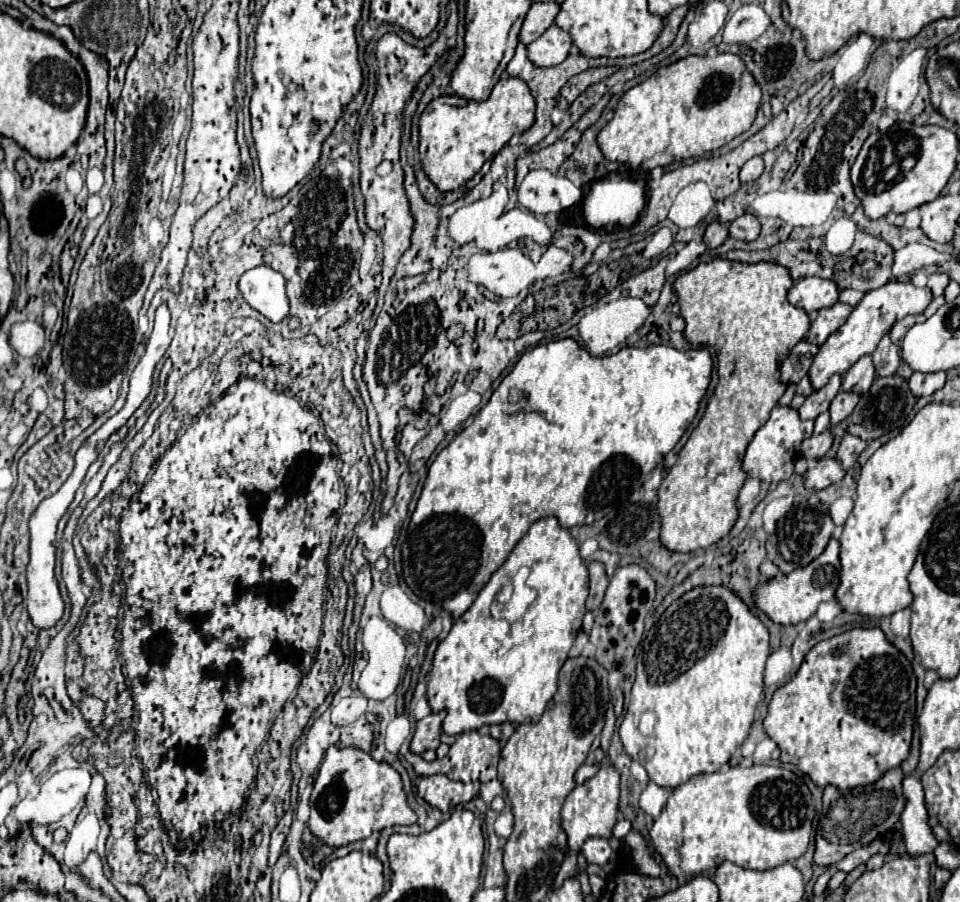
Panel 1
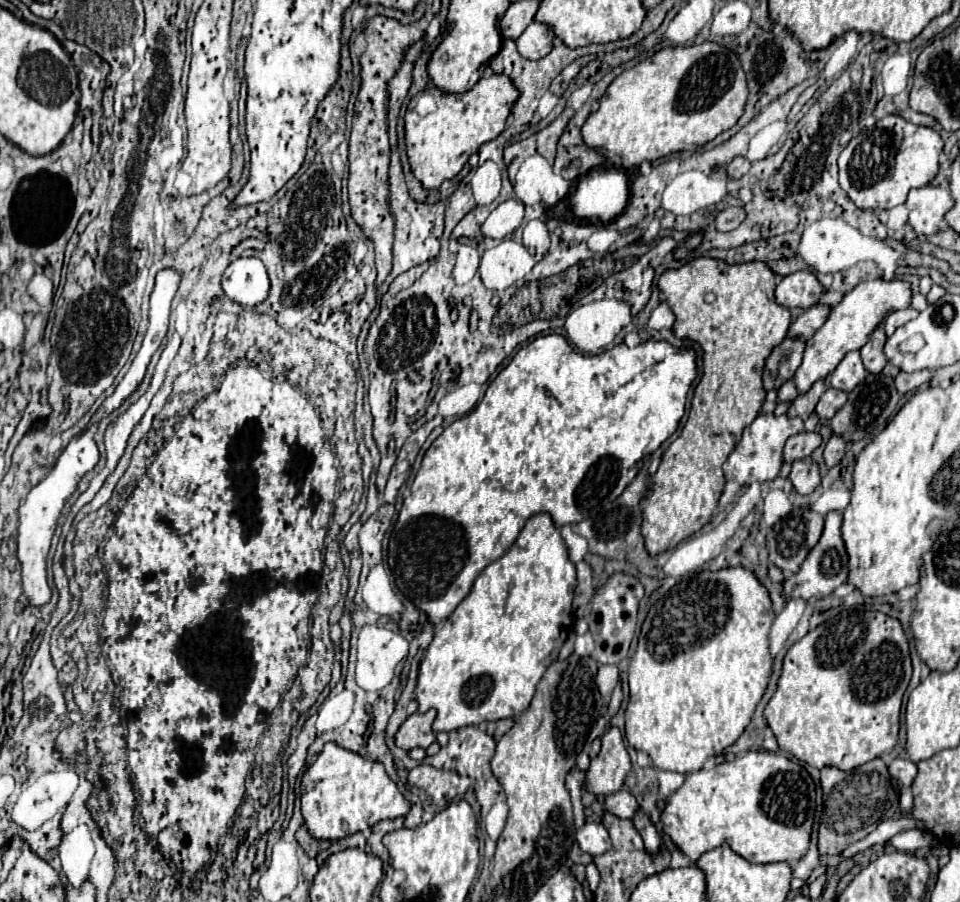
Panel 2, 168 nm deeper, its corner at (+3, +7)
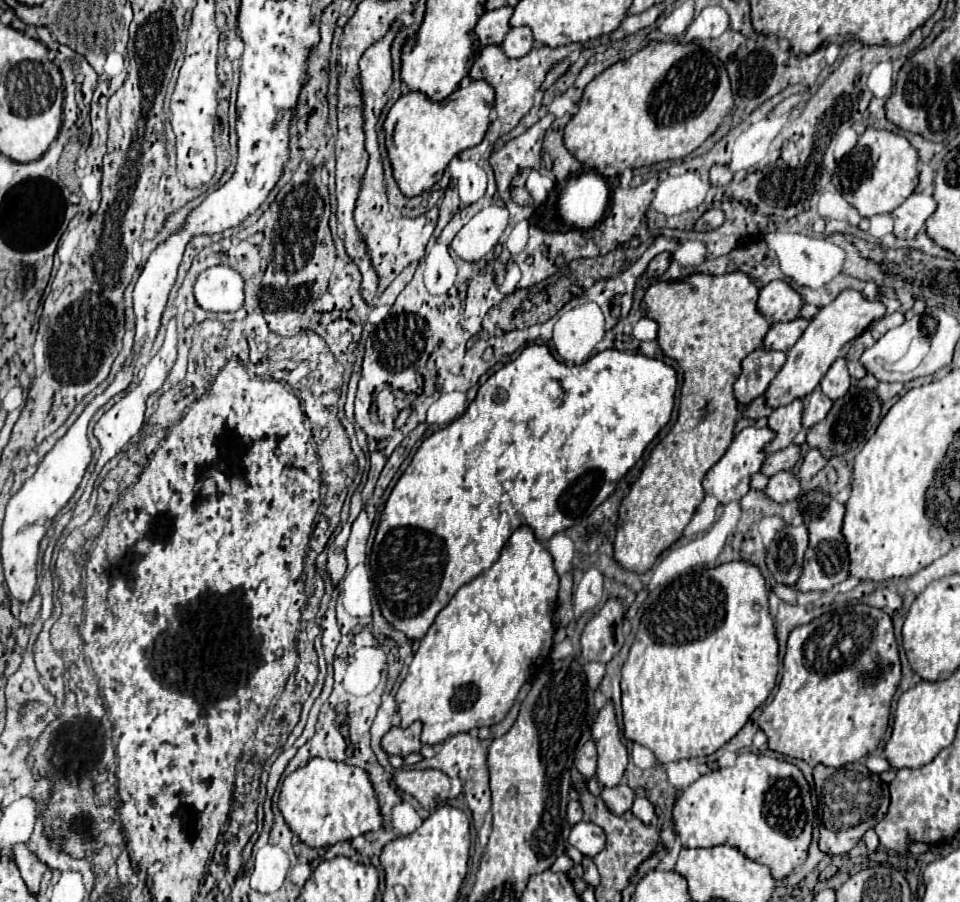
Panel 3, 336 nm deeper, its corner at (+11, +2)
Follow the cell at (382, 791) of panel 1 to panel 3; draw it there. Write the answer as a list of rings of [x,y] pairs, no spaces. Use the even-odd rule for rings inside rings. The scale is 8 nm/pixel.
[[[312,758],[306,766],[286,776],[278,808],[290,830],[310,848],[352,840],[384,824],[370,774],[362,768],[328,758]]]

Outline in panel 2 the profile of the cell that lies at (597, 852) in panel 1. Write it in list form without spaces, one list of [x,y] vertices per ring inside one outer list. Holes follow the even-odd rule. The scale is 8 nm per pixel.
[[[586,821],[580,829],[576,829],[576,841],[580,849],[590,855],[602,855],[612,847],[608,831],[598,821]]]

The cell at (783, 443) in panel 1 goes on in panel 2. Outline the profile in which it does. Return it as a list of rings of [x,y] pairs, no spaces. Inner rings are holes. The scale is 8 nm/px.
[[[758,415],[750,427],[744,429],[744,435],[740,439],[740,443],[736,445],[736,449],[730,453],[730,457],[726,459],[726,463],[722,465],[724,477],[726,481],[736,481],[742,487],[754,483],[754,481],[772,481],[774,477],[778,477],[780,467],[782,467],[782,449],[788,437],[800,433],[804,429],[804,423],[800,417],[788,419],[786,415]]]

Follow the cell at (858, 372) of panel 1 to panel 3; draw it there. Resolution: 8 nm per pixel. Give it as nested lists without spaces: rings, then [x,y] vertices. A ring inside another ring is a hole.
[[[838,358],[830,366],[830,370],[826,372],[826,376],[820,382],[820,388],[830,400],[838,400],[838,398],[842,398],[848,392],[848,388],[850,388],[850,374],[848,374],[844,358]]]

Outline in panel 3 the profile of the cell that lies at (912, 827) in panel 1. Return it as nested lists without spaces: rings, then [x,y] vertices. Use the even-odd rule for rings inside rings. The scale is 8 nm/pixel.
[[[868,756],[868,758],[866,758],[866,766],[868,766],[874,774],[882,774],[882,772],[886,772],[886,770],[892,770],[890,762],[888,762],[886,758],[882,758],[882,756]]]

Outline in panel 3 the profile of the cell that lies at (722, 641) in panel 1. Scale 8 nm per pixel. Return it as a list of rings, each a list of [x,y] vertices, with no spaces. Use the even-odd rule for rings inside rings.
[[[734,560],[734,562],[726,562],[726,564],[722,564],[718,568],[712,568],[712,570],[690,572],[686,576],[680,576],[670,586],[666,586],[660,592],[656,604],[642,614],[634,644],[630,648],[630,654],[624,662],[624,666],[622,666],[620,686],[622,686],[622,710],[624,710],[624,738],[650,748],[660,766],[664,766],[668,762],[680,762],[680,760],[686,760],[686,758],[710,756],[718,748],[722,748],[730,738],[734,738],[738,734],[738,730],[746,724],[750,714],[760,704],[764,704],[764,700],[768,698],[768,694],[772,692],[772,688],[776,684],[776,676],[778,676],[776,628],[774,628],[774,622],[770,618],[770,612],[768,612],[768,592],[766,592],[766,584],[764,584],[764,578],[762,578],[760,570],[754,564]]]

